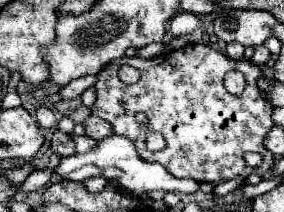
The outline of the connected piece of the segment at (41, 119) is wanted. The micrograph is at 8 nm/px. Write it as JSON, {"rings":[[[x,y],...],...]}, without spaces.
{"rings":[[[36,108],[36,122],[42,126],[42,128],[52,128],[56,124],[56,116],[52,110],[48,108]]]}

